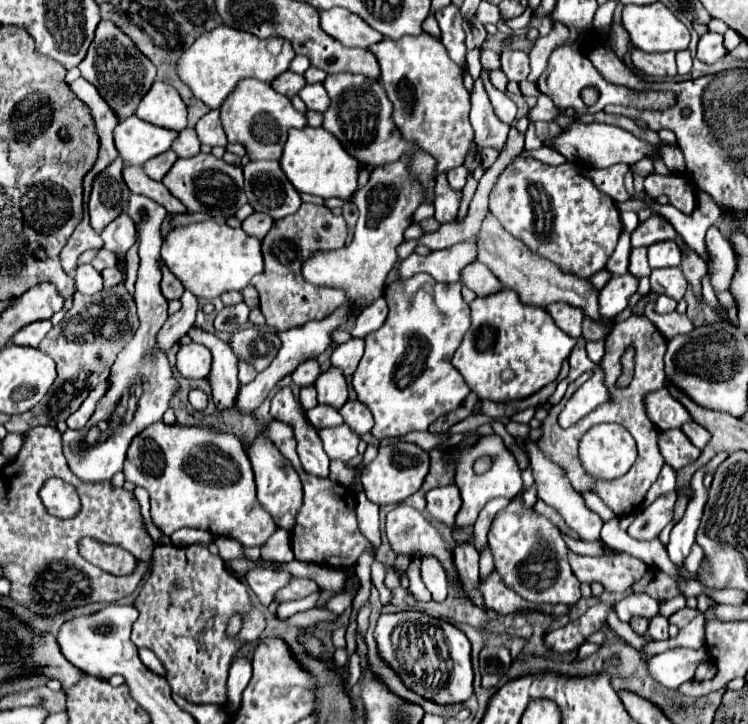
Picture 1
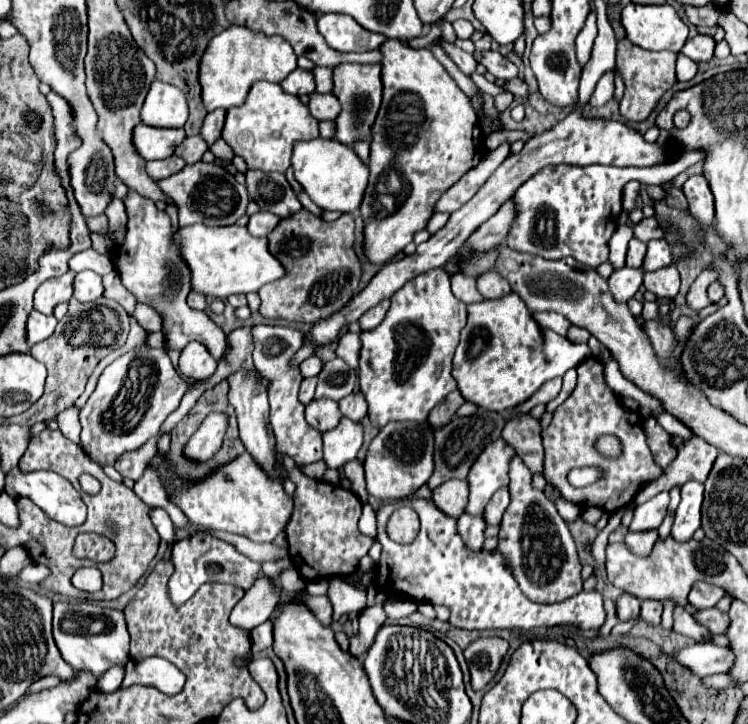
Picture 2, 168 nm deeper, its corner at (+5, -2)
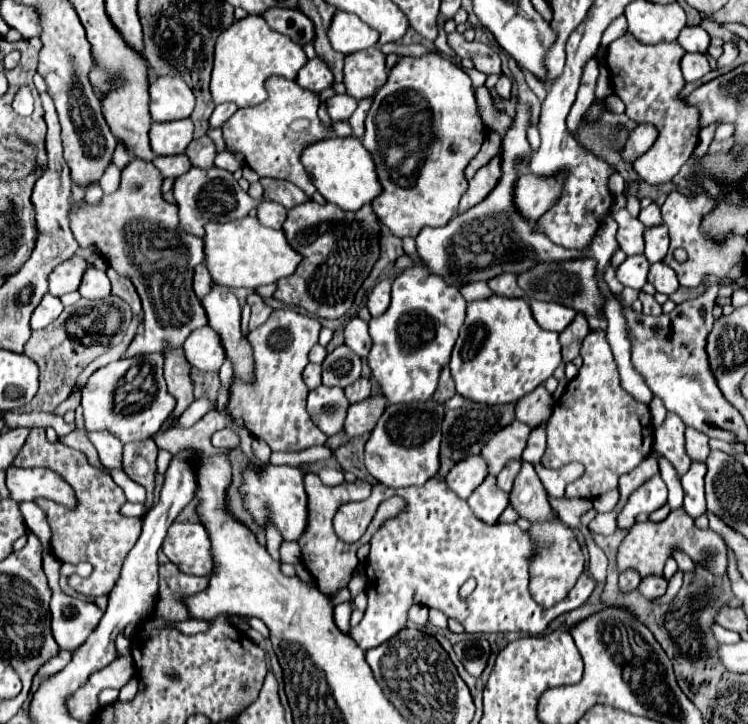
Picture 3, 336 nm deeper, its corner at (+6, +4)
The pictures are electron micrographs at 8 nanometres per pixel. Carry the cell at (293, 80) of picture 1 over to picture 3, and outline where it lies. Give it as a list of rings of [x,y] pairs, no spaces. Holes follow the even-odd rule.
[[[314,58],[314,60],[306,62],[304,68],[300,68],[300,74],[296,76],[296,82],[298,82],[298,86],[302,86],[306,90],[320,92],[320,90],[332,86],[334,76],[320,58]]]

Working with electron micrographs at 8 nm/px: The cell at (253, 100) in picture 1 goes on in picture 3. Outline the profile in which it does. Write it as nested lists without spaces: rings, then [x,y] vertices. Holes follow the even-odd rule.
[[[272,76],[264,86],[268,90],[268,98],[264,102],[250,108],[240,108],[236,114],[232,114],[232,118],[228,118],[228,122],[224,122],[222,126],[224,140],[230,150],[238,150],[244,154],[246,164],[258,176],[288,180],[296,184],[298,188],[302,188],[308,194],[308,198],[312,198],[316,188],[310,176],[306,174],[304,166],[300,164],[300,152],[308,144],[318,142],[332,132],[332,130],[326,130],[318,120],[318,114],[316,114],[320,106],[318,94],[310,94],[310,90],[300,88],[294,80],[286,80],[278,76]],[[296,120],[308,120],[308,130],[304,132],[292,130],[296,126],[294,124]]]

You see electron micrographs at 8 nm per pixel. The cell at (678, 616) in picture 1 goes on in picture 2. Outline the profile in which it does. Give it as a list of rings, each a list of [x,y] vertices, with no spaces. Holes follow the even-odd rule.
[[[709,608],[709,610],[701,610],[695,614],[695,618],[707,626],[713,634],[725,634],[729,628],[729,616],[725,612],[719,612],[717,608]]]

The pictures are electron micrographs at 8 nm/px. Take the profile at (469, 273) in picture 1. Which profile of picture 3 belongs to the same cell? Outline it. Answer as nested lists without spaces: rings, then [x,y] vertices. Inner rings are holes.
[[[500,274],[500,276],[492,278],[492,280],[488,280],[488,286],[498,296],[524,296],[524,292],[516,284],[514,274]]]

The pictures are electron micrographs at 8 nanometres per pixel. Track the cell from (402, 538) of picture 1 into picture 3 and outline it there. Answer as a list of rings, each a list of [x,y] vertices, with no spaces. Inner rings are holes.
[[[438,476],[430,478],[422,486],[408,486],[408,488],[386,488],[382,484],[376,484],[372,488],[370,498],[366,498],[362,502],[348,502],[348,504],[340,506],[340,510],[334,516],[336,536],[348,544],[356,542],[366,532],[380,502],[384,502],[392,496],[402,496],[408,502],[408,508],[404,514],[384,522],[382,528],[370,540],[370,556],[364,562],[368,606],[366,606],[366,612],[364,612],[364,618],[360,620],[360,624],[350,630],[350,638],[362,650],[376,648],[382,642],[386,642],[388,638],[392,638],[398,630],[402,630],[408,620],[406,612],[412,604],[422,604],[422,606],[438,608],[438,610],[446,612],[446,616],[458,620],[466,632],[524,632],[530,636],[538,636],[546,630],[546,626],[554,618],[586,604],[596,588],[596,582],[590,580],[588,574],[582,574],[578,578],[576,586],[570,590],[570,594],[562,602],[558,602],[558,606],[544,608],[544,606],[536,604],[532,600],[532,596],[528,594],[528,558],[534,550],[528,534],[524,530],[520,530],[516,524],[488,526],[488,524],[480,522],[472,514],[468,504],[464,500],[460,500],[454,492],[450,492],[446,482]],[[468,578],[476,580],[476,590],[466,600],[460,600],[458,590]]]

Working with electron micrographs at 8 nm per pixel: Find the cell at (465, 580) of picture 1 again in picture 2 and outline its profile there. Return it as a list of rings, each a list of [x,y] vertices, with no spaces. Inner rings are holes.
[[[463,512],[459,516],[459,532],[461,532],[461,536],[465,536],[465,544],[469,544],[469,548],[473,548],[473,550],[483,548],[485,528],[487,528],[487,524],[485,524],[483,514],[471,516],[469,512]]]

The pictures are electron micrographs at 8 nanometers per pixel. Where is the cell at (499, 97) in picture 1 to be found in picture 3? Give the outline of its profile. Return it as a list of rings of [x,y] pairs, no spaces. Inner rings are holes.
[[[502,76],[496,84],[496,94],[502,98],[502,100],[508,100],[512,96],[512,80],[508,76]]]

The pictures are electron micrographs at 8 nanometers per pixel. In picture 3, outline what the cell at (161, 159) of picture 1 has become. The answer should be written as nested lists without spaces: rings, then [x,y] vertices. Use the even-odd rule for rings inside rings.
[[[174,154],[174,156],[154,156],[152,164],[160,170],[164,178],[176,178],[190,170],[190,160],[186,154]]]

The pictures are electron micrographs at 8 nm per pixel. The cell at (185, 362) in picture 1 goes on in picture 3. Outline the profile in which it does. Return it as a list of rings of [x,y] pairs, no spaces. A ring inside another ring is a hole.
[[[210,326],[198,328],[186,338],[184,354],[186,360],[202,372],[218,372],[226,358],[220,338]]]

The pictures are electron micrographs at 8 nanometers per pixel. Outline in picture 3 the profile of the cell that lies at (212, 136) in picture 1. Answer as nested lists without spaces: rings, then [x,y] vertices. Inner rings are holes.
[[[218,104],[210,116],[210,128],[220,128],[236,110],[236,104]]]

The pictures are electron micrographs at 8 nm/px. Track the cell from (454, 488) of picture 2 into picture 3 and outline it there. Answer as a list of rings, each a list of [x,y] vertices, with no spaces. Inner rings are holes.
[[[472,456],[466,458],[464,462],[458,462],[444,480],[448,488],[454,494],[458,494],[458,498],[468,500],[468,496],[476,490],[476,486],[480,486],[480,482],[484,482],[484,478],[486,478],[486,462],[480,456]]]

